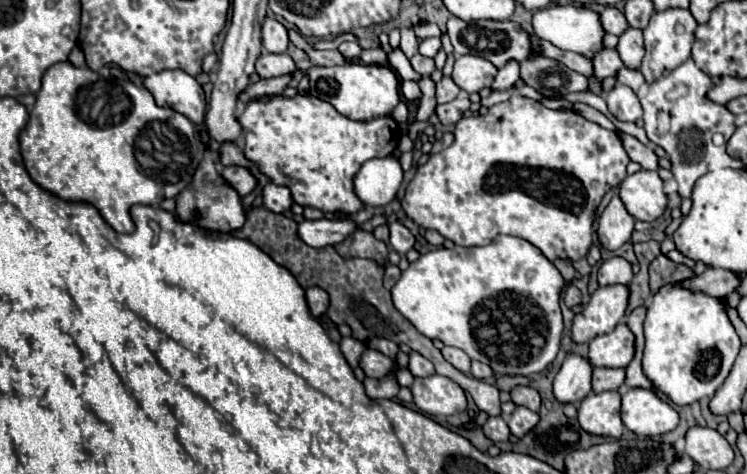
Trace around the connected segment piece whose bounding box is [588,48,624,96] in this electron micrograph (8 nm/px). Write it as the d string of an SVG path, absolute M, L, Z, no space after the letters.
M604 48L602 52L598 52L596 58L592 60L592 64L594 64L594 72L590 76L588 92L596 94L596 96L602 96L602 80L612 76L620 68L624 68L624 64L622 64L618 52L612 50L612 48Z

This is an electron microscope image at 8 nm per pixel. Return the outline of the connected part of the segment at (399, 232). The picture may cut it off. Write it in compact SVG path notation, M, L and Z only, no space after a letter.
M400 222L390 224L390 244L398 254L404 256L408 250L412 250L414 242L416 242L414 234L404 224L400 224Z

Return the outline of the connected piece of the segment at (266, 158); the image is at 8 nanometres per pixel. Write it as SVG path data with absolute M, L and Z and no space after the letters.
M310 94L294 98L272 96L268 102L250 102L238 116L246 130L246 156L272 178L274 184L288 186L294 202L320 208L322 212L354 214L364 210L354 196L354 176L366 160L390 156L400 142L398 122L390 116L354 122L336 112L328 102Z

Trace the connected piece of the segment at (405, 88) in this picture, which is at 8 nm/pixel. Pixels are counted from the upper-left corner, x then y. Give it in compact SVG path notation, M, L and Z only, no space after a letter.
M402 80L400 88L402 88L402 96L406 100L420 100L422 98L422 92L414 80Z

